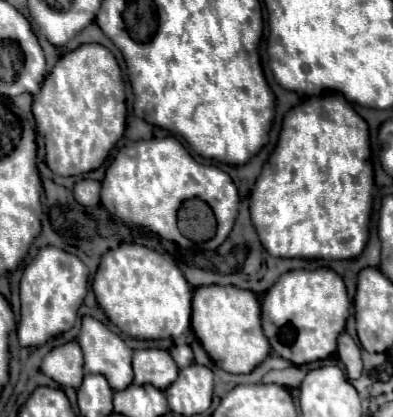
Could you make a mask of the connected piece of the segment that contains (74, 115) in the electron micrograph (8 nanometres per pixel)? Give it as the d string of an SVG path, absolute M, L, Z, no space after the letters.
M99 44L67 52L33 100L37 132L45 138L47 166L55 174L79 176L97 170L125 132L125 84L115 56Z

